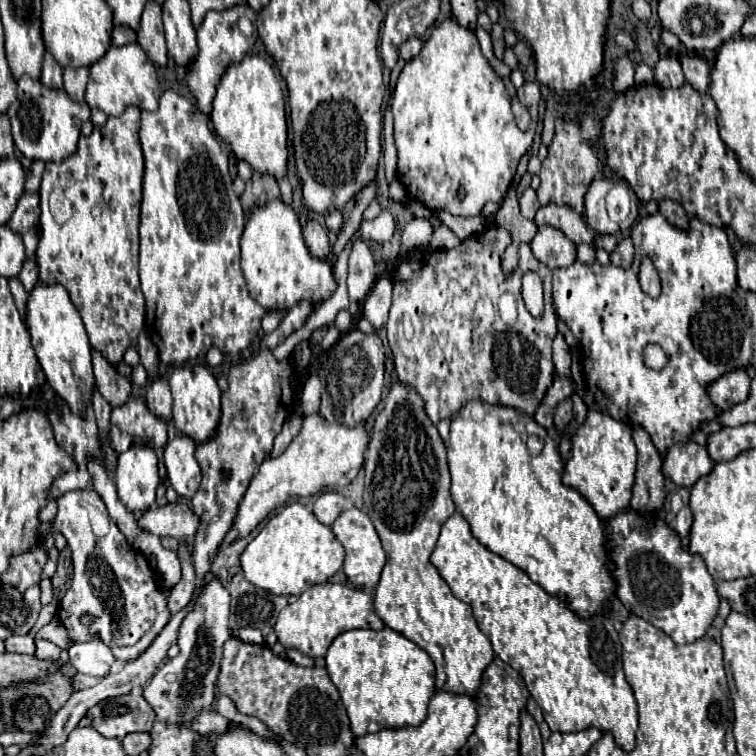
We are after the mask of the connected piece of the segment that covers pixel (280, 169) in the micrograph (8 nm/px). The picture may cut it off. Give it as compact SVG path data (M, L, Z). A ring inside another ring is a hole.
M248 53L242 61L232 63L226 69L212 101L210 119L216 133L230 143L234 155L248 161L254 171L268 171L276 179L286 175L288 127L284 97L280 91L280 81L264 57Z

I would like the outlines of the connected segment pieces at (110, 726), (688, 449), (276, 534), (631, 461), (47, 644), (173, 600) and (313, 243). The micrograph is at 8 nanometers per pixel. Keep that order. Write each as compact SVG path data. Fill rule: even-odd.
M134 695L106 699L92 707L86 717L100 735L114 739L124 739L134 731L152 731L156 721L156 713L146 699Z
M694 441L676 443L662 461L662 473L678 487L692 487L700 477L712 473L714 461L704 445Z
M288 503L280 513L270 517L264 529L248 543L242 553L242 569L246 579L276 595L300 595L310 583L326 583L344 563L344 547L334 531L322 525L316 515L300 505Z
M588 409L586 421L572 437L572 457L566 461L562 483L576 489L602 517L608 519L624 511L630 503L630 491L636 471L636 447L628 423L614 421L610 415Z
M36 639L36 655L40 655L40 659L58 659L60 657L60 647L52 641L46 639Z
M180 543L178 557L180 557L180 561L182 561L182 579L180 579L180 583L172 589L172 593L170 593L170 597L168 597L168 609L170 609L172 615L180 613L180 611L192 601L194 587L196 587L196 573L194 573L192 563L190 563L188 543Z
M308 221L304 227L304 239L310 249L310 253L318 259L326 259L330 253L330 241L328 241L328 229L316 221Z

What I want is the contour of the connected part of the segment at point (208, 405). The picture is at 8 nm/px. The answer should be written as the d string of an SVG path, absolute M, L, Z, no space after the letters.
M184 365L170 375L170 389L174 397L174 425L194 441L204 441L216 429L220 419L220 389L214 375L204 365Z

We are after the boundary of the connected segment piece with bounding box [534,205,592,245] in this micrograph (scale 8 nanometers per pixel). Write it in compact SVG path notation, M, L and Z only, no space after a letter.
M546 205L540 207L534 223L538 227L550 225L560 229L572 243L590 243L592 241L592 233L588 231L584 219L580 215L576 215L570 207L560 207L560 205Z

